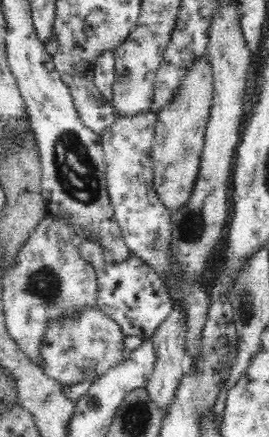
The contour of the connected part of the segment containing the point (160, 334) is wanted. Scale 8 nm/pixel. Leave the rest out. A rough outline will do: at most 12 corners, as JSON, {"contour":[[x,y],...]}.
{"contour":[[180,301],[151,336],[156,362],[145,389],[163,414],[184,372]]}

